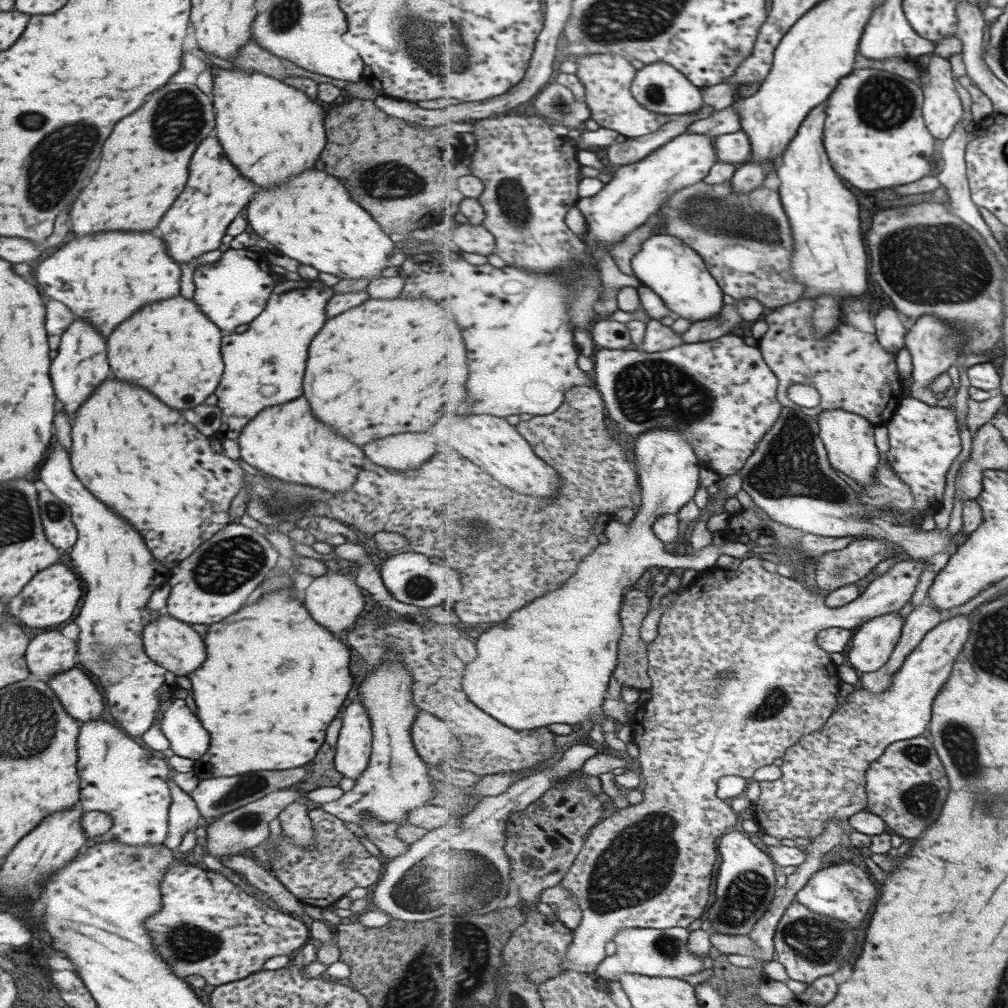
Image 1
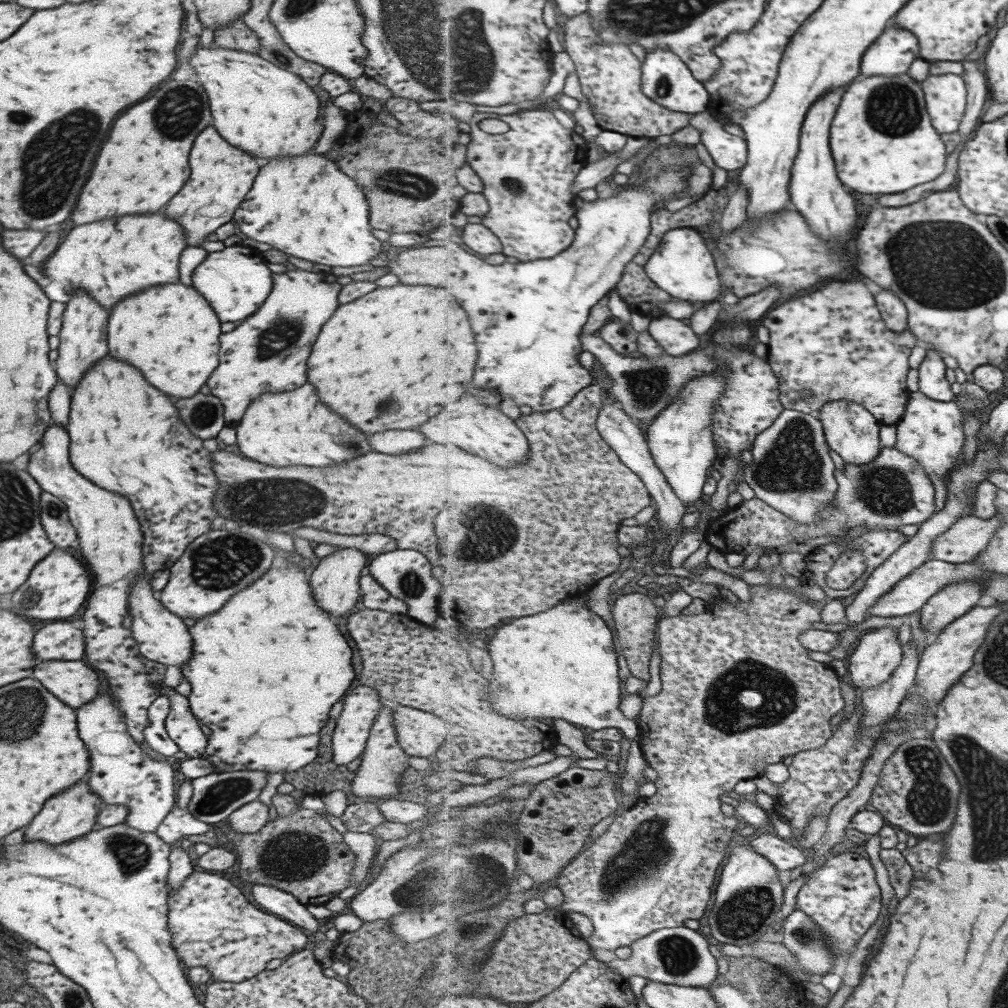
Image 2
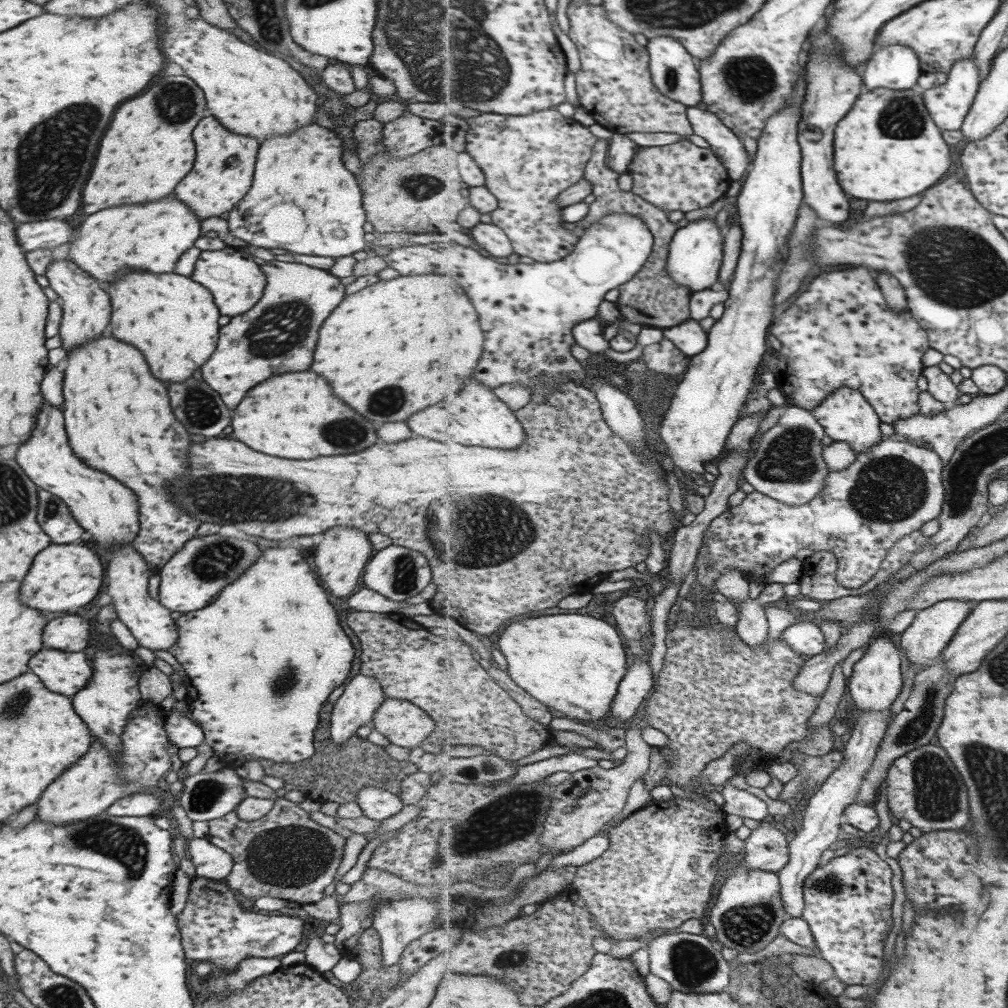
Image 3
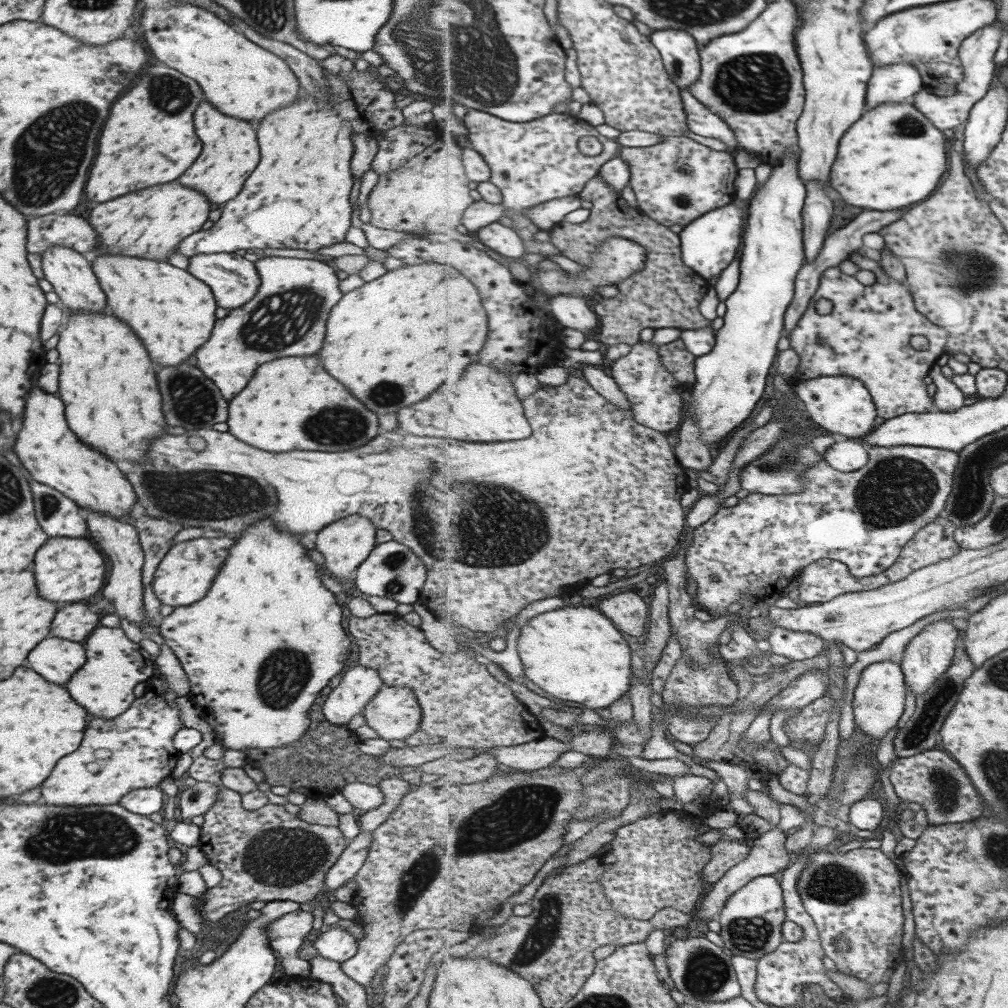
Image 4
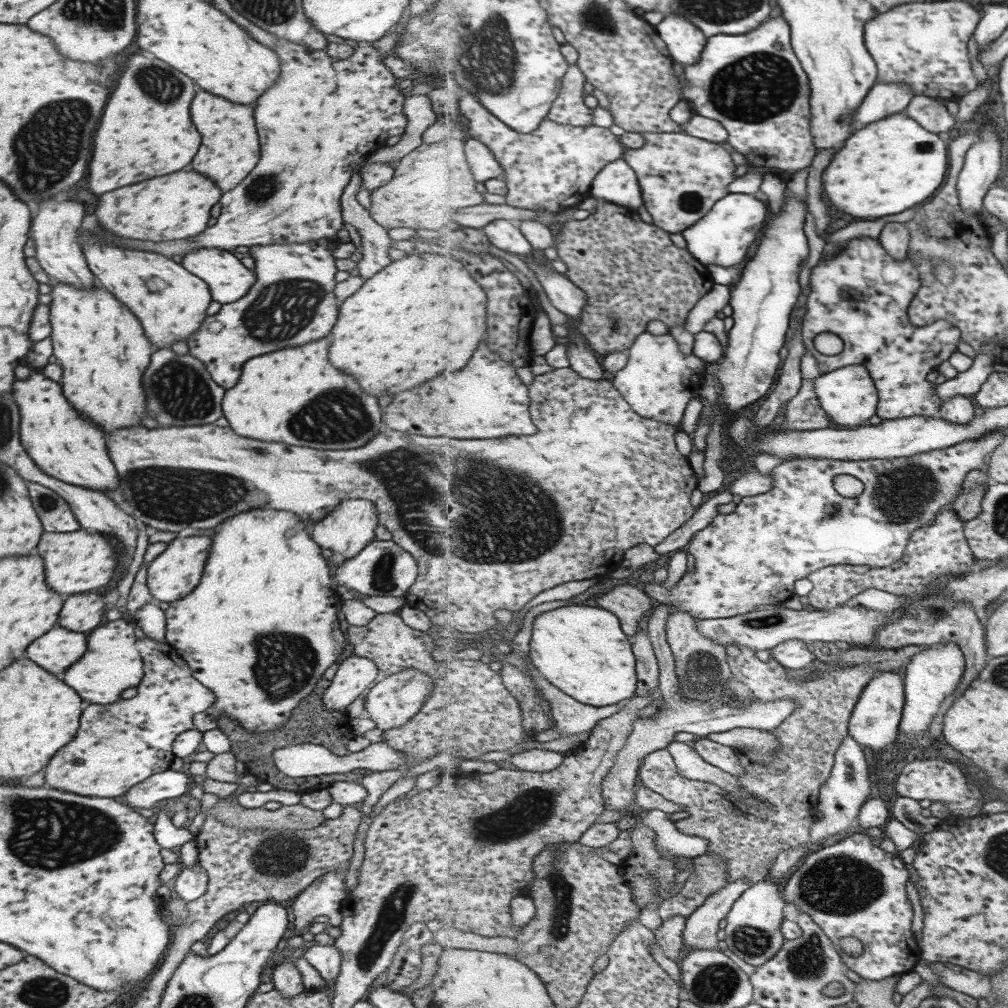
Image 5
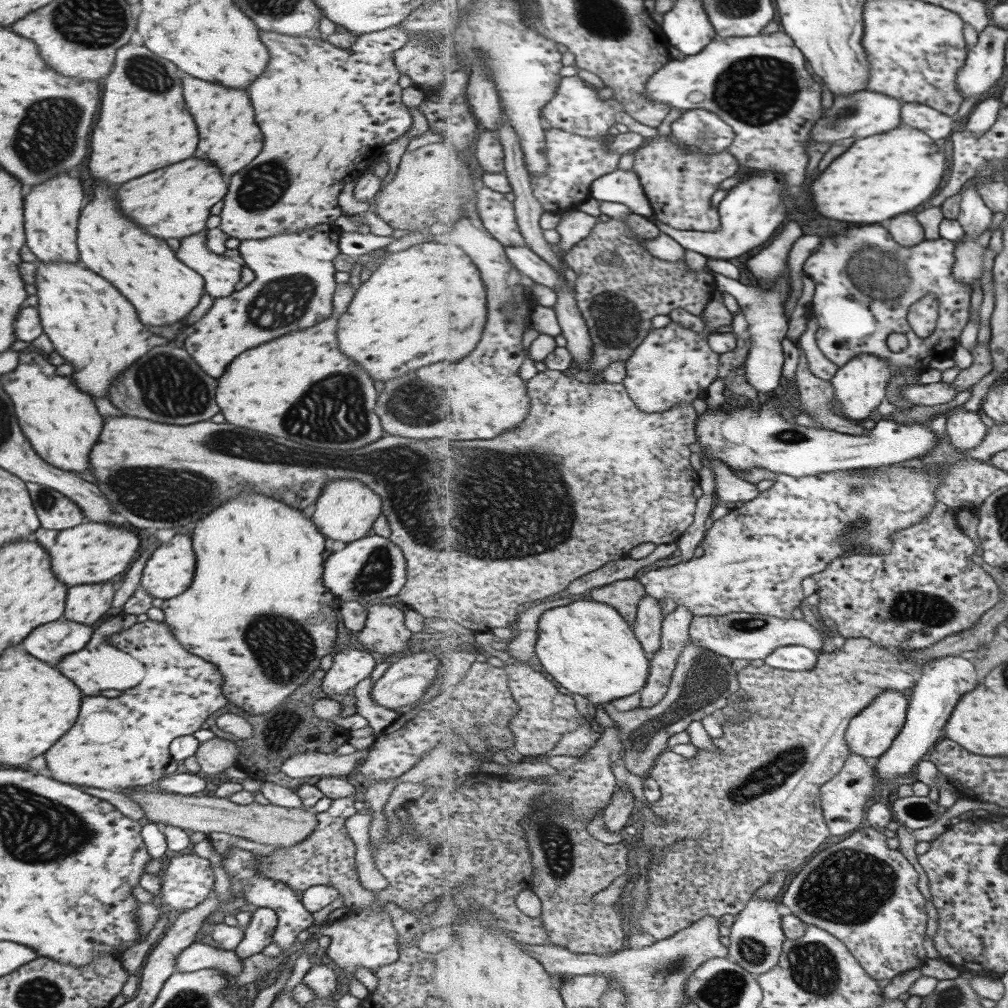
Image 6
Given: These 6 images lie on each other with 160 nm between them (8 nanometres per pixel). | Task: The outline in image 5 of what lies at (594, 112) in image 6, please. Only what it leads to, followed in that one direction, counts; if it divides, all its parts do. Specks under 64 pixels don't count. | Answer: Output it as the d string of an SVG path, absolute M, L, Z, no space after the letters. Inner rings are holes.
M575 63L568 68L559 96L550 108L548 118L573 126L593 126L594 110L585 104L583 71Z

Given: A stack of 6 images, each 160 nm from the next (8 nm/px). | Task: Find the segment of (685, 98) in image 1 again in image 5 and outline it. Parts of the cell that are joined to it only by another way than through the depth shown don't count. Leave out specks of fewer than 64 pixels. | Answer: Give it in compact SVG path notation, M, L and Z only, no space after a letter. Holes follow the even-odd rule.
M685 15L664 16L657 29L678 68L702 60L702 52L708 43L707 35Z

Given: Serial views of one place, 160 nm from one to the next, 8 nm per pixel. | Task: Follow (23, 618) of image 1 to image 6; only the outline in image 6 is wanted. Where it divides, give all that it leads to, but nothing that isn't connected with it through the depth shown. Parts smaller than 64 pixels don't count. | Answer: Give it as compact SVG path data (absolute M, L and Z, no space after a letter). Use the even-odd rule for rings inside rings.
M87 521L69 530L43 530L39 527L39 530L33 532L33 536L35 542L39 542L47 550L51 558L51 570L57 580L69 587L90 585L109 581L113 576L125 572L137 554L139 538L133 532L119 526L111 522Z

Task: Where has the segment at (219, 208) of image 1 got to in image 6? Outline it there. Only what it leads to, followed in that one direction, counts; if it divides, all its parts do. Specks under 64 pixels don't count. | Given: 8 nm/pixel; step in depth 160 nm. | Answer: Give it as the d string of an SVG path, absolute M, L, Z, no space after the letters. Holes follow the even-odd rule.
M183 76L181 86L185 108L191 114L199 132L199 144L193 156L201 160L211 160L224 177L235 174L247 162L251 162L251 158L255 158L261 150L263 136L253 122L254 112L246 89L223 88L191 76Z

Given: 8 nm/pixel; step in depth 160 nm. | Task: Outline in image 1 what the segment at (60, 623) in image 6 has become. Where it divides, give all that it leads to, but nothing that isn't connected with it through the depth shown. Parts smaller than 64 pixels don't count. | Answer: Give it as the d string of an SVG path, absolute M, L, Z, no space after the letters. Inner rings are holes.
M73 667L55 673L45 682L61 703L64 711L80 724L99 720L103 710L103 698L95 684L79 669Z

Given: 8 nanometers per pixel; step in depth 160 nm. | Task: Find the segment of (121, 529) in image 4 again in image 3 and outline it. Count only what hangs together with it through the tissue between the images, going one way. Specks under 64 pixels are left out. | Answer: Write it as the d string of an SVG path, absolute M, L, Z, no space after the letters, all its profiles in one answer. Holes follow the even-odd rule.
M125 543L110 550L111 560L107 562L104 588L102 591L111 598L117 619L125 624L135 638L138 646L149 650L166 650L176 643L178 632L176 624L170 618L171 611L161 606L148 594L147 585L152 570L144 558L130 545Z

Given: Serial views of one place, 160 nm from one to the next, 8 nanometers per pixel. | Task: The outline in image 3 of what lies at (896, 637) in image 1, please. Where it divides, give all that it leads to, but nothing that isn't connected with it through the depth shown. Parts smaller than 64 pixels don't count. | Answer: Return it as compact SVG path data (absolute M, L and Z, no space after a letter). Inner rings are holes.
M879 637L869 645L865 656L854 665L853 676L848 681L848 699L862 711L889 710L903 690L901 666L901 654L895 644L887 638Z

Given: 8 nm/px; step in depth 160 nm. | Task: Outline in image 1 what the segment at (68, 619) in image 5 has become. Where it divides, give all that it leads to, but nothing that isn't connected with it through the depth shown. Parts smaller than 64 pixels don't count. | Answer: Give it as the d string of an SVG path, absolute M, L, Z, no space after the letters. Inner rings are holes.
M59 630L37 634L25 652L29 678L49 681L55 673L62 673L75 666L76 642L63 637Z

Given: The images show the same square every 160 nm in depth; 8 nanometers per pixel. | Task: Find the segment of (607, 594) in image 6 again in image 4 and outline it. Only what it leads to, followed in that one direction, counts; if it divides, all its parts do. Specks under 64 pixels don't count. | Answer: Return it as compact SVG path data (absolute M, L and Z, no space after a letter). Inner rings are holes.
M633 591L604 597L599 610L615 623L615 627L635 639L641 639L647 630L649 602Z

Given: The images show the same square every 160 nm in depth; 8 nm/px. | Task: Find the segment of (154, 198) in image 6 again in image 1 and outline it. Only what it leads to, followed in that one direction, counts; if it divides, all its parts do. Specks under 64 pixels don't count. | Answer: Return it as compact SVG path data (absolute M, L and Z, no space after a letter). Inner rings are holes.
M103 232L75 238L37 265L35 282L43 294L64 304L93 328L97 326L105 338L141 306L177 296L179 266L169 258L165 248L151 232Z

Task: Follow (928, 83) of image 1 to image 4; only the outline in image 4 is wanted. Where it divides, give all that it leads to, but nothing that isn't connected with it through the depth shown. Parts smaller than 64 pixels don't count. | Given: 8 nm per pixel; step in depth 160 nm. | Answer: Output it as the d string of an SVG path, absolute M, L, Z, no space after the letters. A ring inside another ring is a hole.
M997 21L985 28L979 29L977 33L972 34L969 38L963 41L960 48L961 60L966 65L966 80L959 85L953 95L937 96L928 89L919 91L912 99L912 102L927 118L934 122L941 130L953 130L965 120L969 120L971 109L982 98L987 96L991 90L991 82L995 80L995 72L997 72L997 63L995 63L995 52L1001 44L1001 36L1004 33L1002 28L997 24Z

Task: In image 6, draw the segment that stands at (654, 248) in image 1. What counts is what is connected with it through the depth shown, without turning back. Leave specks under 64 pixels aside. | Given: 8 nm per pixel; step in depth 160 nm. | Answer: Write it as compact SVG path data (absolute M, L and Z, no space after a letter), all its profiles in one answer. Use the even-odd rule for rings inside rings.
M754 171L743 181L739 181L735 188L728 191L726 197L720 202L719 212L722 227L713 232L701 230L677 230L668 224L662 223L662 232L670 235L687 250L702 254L707 259L723 259L734 262L740 254L745 254L765 242L769 242L777 230L787 220L787 204L783 194L787 190L787 177L781 171Z

